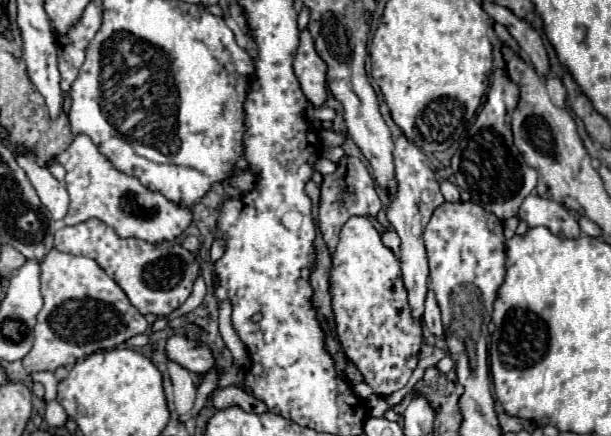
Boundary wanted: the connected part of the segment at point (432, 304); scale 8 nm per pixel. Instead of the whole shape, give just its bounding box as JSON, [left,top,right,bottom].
[423,286,445,338]

